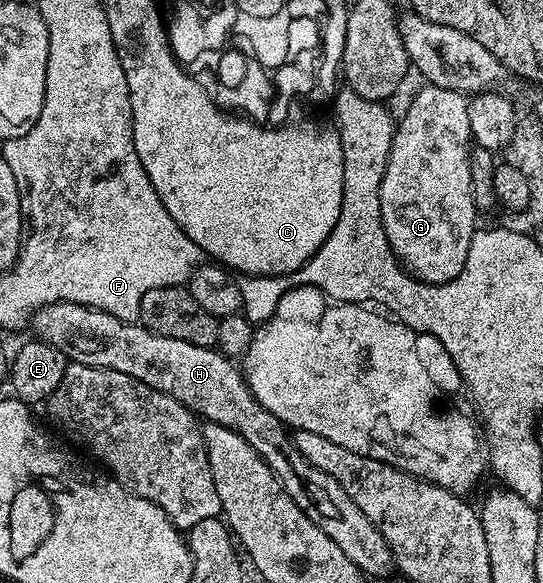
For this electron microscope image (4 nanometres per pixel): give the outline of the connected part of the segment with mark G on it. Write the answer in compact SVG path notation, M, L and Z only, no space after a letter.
M426 84L413 97L413 102L405 109L405 114L399 117L397 129L393 132L393 146L387 159L387 167L381 184L381 222L385 224L385 234L389 240L391 251L401 262L405 272L412 273L418 281L426 281L429 285L442 285L459 275L467 263L467 251L471 247L473 234L479 228L479 211L473 202L473 188L471 187L471 167L469 166L469 148L471 145L471 119L469 118L469 101L466 94L447 91L447 87L435 87Z

